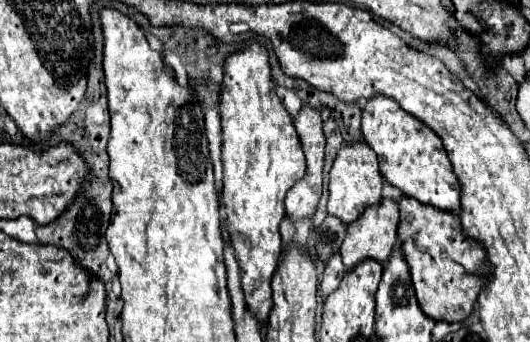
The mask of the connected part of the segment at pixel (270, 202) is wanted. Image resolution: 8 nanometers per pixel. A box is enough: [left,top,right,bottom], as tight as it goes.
[221,43,305,323]

